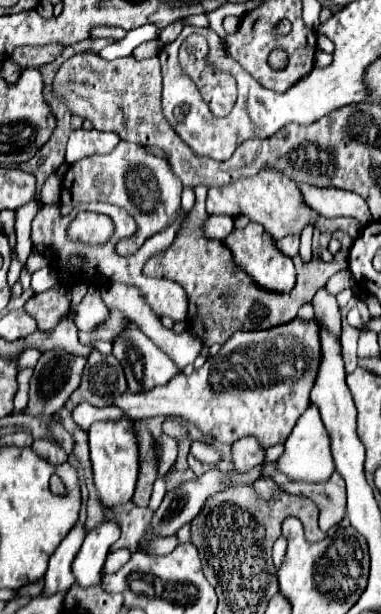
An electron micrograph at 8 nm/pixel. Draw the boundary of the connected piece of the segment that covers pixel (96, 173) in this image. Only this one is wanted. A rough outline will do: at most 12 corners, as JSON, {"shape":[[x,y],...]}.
{"shape":[[143,146],[71,164],[61,212],[123,206],[135,242],[173,224],[183,184]]}

